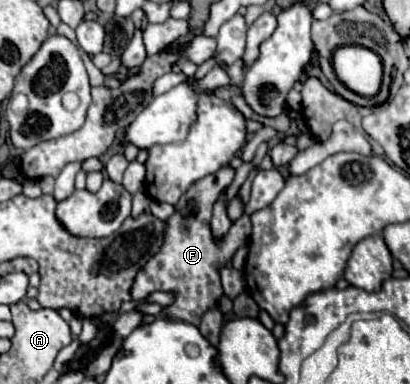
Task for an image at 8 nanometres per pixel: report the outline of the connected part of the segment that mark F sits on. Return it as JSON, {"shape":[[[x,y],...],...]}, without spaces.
{"shape":[[[213,175],[195,181],[189,191],[179,199],[177,211],[173,217],[167,219],[167,243],[163,243],[159,255],[151,259],[143,271],[137,273],[135,279],[135,295],[133,299],[145,299],[153,291],[175,291],[177,301],[165,309],[167,315],[179,321],[187,321],[199,325],[201,315],[215,307],[219,297],[223,295],[221,281],[219,281],[219,267],[227,263],[233,253],[247,245],[251,235],[251,221],[249,215],[243,215],[235,221],[221,243],[215,243],[209,229],[209,217],[213,207]]]}

